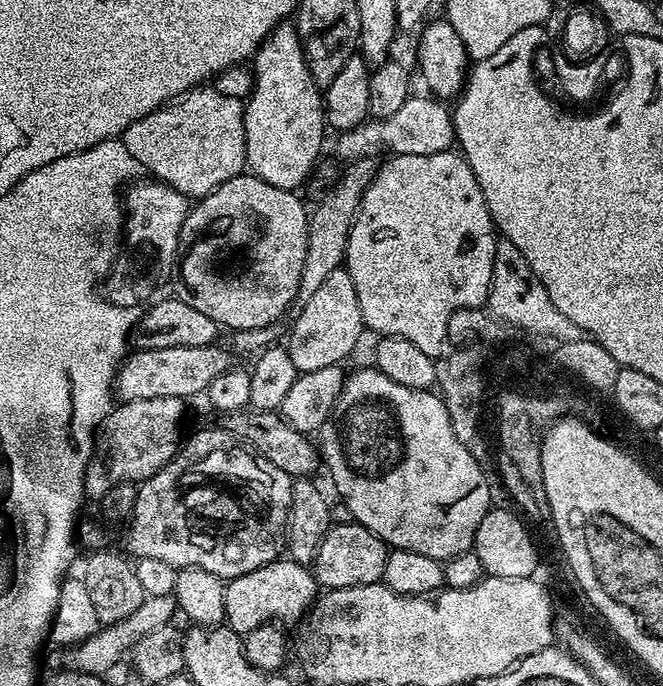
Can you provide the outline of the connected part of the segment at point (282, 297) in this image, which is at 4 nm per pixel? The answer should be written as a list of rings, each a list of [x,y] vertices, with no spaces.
[[[241,174],[230,178],[226,182],[222,182],[217,186],[220,192],[234,192],[234,204],[240,204],[240,200],[244,204],[252,204],[254,208],[254,218],[261,221],[260,231],[255,237],[256,241],[262,242],[262,250],[258,250],[258,254],[254,256],[254,264],[226,272],[224,278],[218,276],[202,276],[198,274],[198,268],[175,268],[174,284],[176,280],[175,295],[182,302],[189,303],[199,313],[206,314],[208,318],[212,318],[216,325],[226,330],[250,330],[251,328],[265,328],[268,324],[275,324],[281,318],[283,312],[287,313],[292,307],[293,300],[296,299],[296,291],[298,290],[298,282],[302,278],[302,262],[306,262],[306,242],[308,241],[308,217],[309,209],[304,209],[302,201],[296,197],[295,191],[279,188],[278,186],[270,186],[270,182],[266,182],[262,178],[251,174]]]

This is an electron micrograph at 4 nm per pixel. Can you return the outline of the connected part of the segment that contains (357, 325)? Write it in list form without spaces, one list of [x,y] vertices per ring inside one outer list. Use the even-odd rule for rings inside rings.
[[[347,267],[336,268],[334,274],[328,275],[310,302],[302,306],[302,314],[295,316],[291,322],[293,324],[288,332],[286,349],[297,373],[322,370],[322,366],[344,362],[355,350],[360,335],[366,332],[362,310],[358,306],[358,290],[354,290]]]

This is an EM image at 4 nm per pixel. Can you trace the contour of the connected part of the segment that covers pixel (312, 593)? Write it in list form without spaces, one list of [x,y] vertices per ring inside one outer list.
[[[281,558],[250,574],[242,574],[225,583],[226,610],[224,618],[227,627],[237,634],[254,630],[254,626],[270,624],[284,620],[303,621],[306,613],[316,603],[318,585],[312,575],[311,567],[294,562],[291,558]]]

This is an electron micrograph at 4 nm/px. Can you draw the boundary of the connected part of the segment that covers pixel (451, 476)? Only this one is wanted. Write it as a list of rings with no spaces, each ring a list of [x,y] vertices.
[[[374,366],[360,368],[345,379],[344,392],[318,433],[318,452],[353,521],[396,550],[426,554],[441,562],[467,552],[476,543],[478,522],[494,504],[490,478],[458,442],[443,399],[432,390],[398,386]]]

